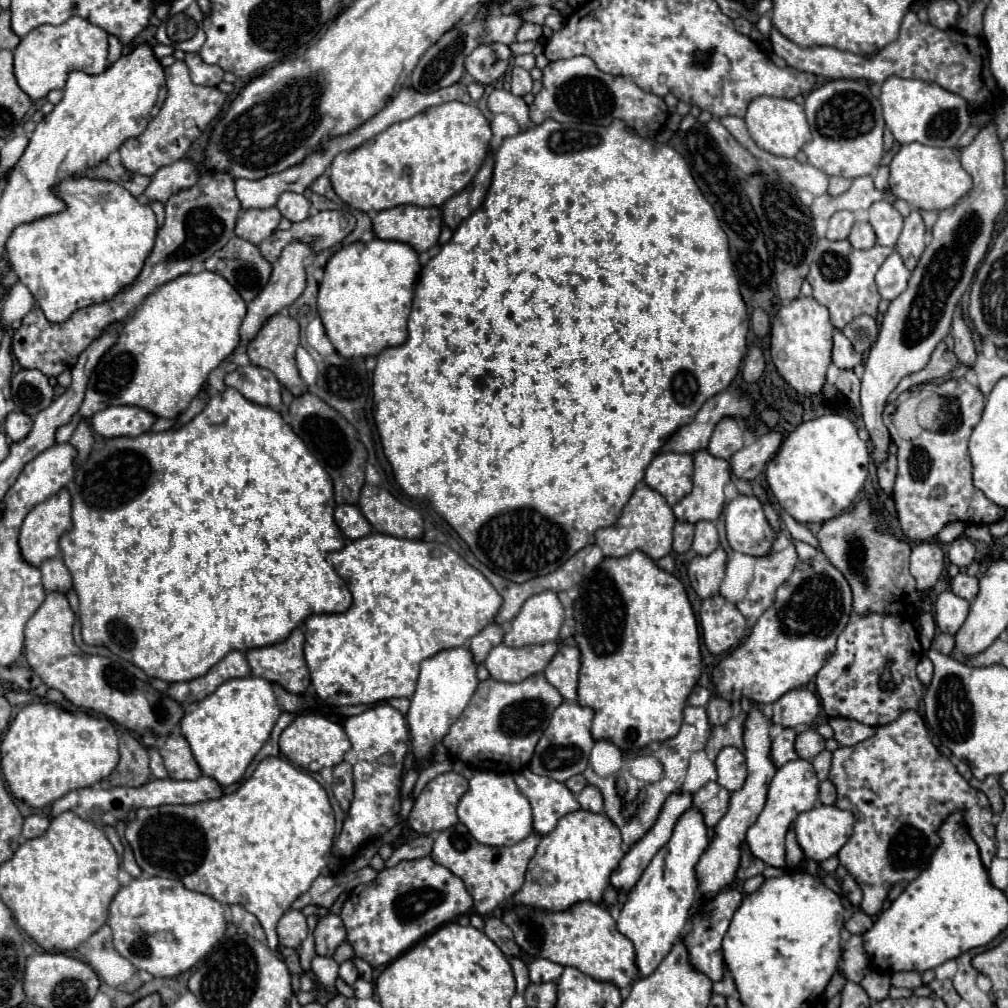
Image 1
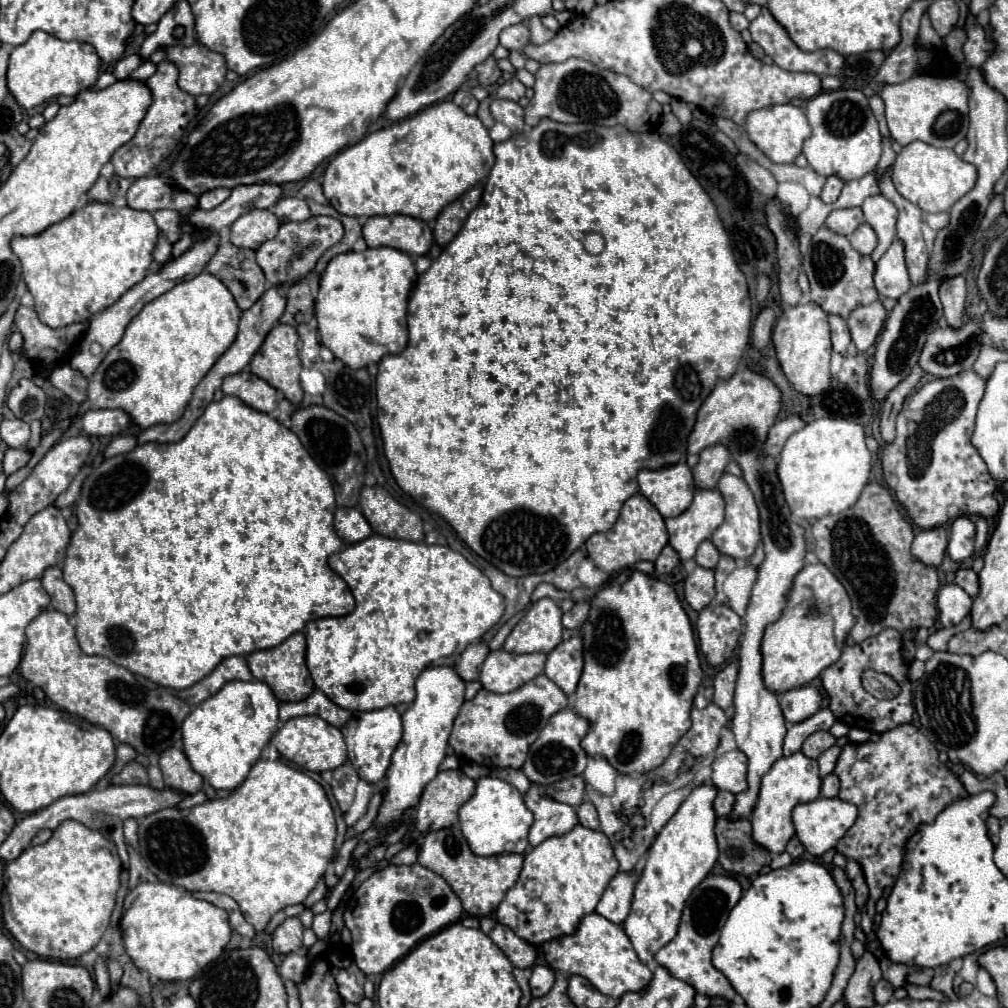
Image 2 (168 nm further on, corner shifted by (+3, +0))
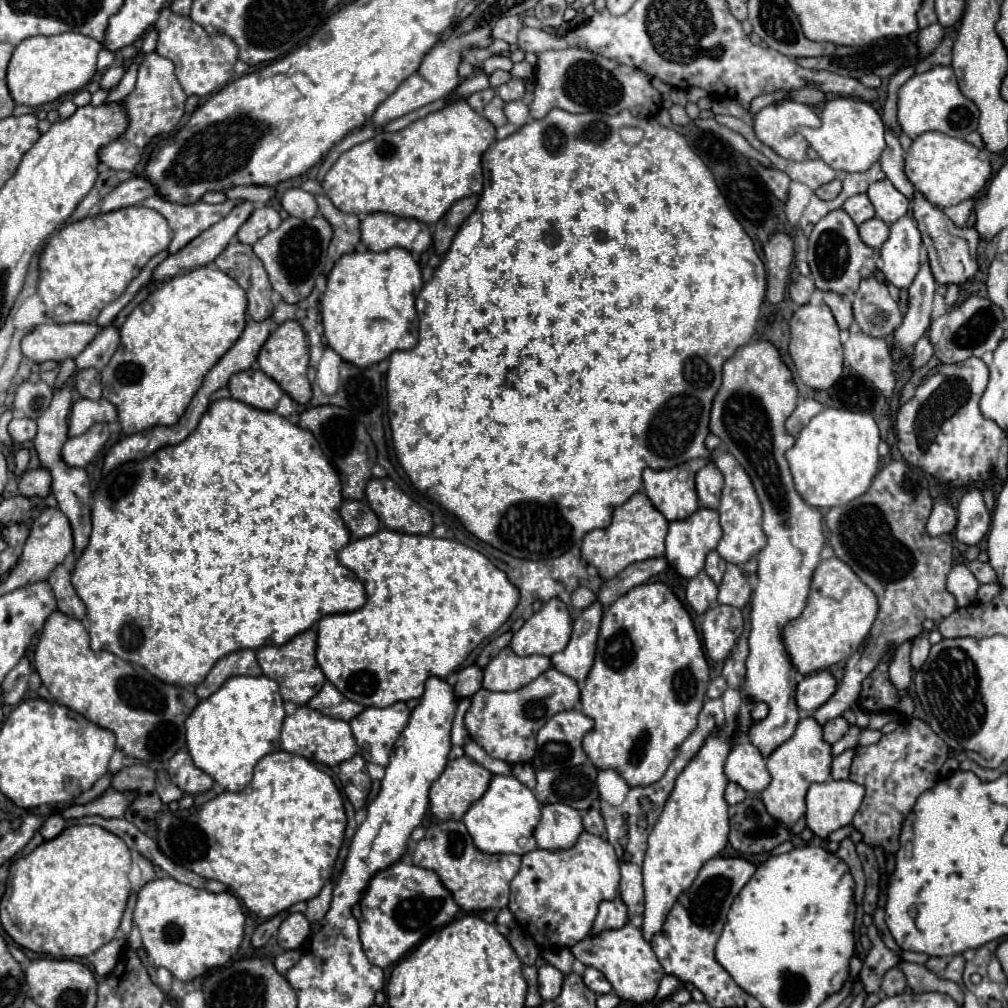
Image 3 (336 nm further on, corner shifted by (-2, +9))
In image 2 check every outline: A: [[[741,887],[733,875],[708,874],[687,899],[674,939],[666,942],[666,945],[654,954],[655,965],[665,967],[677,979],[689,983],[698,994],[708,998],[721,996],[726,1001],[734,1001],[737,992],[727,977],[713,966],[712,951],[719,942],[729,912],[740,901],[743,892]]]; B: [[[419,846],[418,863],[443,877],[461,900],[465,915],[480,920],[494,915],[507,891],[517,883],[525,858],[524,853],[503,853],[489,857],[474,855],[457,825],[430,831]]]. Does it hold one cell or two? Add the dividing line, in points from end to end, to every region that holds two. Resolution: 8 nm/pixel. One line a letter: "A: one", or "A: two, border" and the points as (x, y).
A: one
B: one

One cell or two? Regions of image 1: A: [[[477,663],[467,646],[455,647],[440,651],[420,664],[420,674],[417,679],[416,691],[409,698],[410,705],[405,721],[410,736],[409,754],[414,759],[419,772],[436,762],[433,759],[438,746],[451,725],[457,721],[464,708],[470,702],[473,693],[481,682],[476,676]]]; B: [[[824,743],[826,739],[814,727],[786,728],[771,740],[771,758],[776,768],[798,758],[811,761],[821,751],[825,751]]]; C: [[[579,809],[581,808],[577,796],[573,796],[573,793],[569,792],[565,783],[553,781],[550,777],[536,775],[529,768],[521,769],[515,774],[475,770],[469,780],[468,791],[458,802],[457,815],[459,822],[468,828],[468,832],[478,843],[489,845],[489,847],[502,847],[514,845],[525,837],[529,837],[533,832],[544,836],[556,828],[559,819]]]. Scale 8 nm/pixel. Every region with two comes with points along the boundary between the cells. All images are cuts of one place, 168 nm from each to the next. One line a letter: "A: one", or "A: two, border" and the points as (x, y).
A: one
B: two, border (800, 729), (794, 741), (794, 748), (798, 757)
C: two, border (513, 774), (513, 781), (521, 794), (529, 802), (533, 831)

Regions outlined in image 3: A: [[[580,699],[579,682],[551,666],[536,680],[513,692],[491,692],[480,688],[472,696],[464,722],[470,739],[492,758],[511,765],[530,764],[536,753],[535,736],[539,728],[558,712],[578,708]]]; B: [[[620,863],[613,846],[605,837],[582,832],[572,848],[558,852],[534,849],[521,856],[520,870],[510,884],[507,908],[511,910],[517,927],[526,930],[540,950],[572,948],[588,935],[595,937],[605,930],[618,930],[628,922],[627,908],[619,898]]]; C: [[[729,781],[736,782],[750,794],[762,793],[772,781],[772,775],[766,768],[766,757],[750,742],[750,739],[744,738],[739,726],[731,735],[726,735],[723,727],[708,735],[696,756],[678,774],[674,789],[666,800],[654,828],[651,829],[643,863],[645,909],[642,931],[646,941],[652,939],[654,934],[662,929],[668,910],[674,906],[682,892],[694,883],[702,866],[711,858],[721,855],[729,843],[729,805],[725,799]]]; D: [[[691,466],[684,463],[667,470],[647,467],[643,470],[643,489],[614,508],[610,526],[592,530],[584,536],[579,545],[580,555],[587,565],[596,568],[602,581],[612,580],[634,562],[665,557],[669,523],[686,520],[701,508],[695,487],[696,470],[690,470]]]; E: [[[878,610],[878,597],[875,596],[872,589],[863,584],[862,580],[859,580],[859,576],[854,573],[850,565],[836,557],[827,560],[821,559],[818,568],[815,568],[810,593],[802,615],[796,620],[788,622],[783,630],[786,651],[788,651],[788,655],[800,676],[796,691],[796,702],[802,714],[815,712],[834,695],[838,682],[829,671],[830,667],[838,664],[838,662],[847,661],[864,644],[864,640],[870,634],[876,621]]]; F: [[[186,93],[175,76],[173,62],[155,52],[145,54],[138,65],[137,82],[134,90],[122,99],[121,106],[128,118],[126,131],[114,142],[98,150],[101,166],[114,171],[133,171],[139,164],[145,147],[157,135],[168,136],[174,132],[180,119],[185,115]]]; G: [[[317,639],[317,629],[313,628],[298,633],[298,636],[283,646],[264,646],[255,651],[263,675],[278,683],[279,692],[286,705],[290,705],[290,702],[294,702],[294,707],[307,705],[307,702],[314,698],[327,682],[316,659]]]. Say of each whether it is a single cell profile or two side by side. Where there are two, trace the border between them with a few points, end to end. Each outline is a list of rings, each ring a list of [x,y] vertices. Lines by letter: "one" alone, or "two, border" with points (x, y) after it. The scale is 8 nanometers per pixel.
A: one
B: two, border (618, 897), (604, 900), (599, 905), (589, 934)
C: two, border (743, 738), (741, 737), (729, 749), (725, 759), (723, 771), (729, 780)
D: two, border (642, 489), (652, 505), (668, 523)
E: two, border (828, 669), (825, 668), (800, 676)
F: one
G: one

